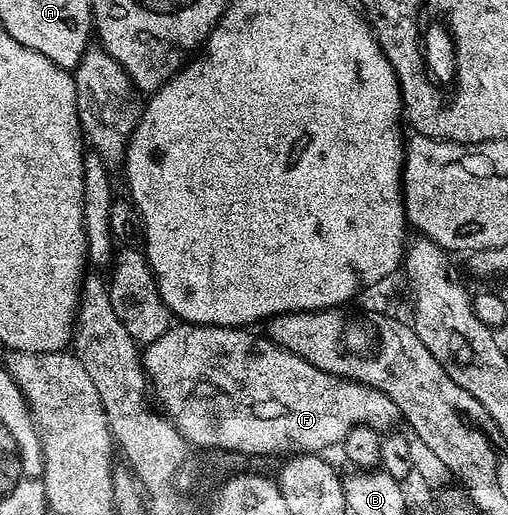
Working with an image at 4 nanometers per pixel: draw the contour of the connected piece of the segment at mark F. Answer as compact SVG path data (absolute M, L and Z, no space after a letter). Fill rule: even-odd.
M184 322L174 323L163 334L163 338L155 338L155 342L144 345L143 363L145 365L145 375L148 376L151 385L151 392L154 397L156 395L161 399L160 407L163 409L164 415L172 420L173 425L179 430L179 434L183 439L188 440L190 445L196 446L198 449L207 448L224 448L227 451L237 451L244 457L251 456L277 456L280 455L285 448L304 448L307 454L324 453L324 448L329 448L332 444L340 445L354 431L356 424L362 424L365 428L374 428L380 434L388 433L390 430L396 429L401 420L401 412L395 406L395 402L391 402L391 398L387 398L387 394L383 394L379 390L369 388L365 384L357 384L354 380L345 380L341 376L332 376L323 370L319 370L315 366L311 366L311 362L307 362L303 358L299 358L293 352L289 352L285 348L278 347L277 344L270 342L268 339L260 340L257 336L252 336L252 331L245 328L215 328L210 324L187 324Z

